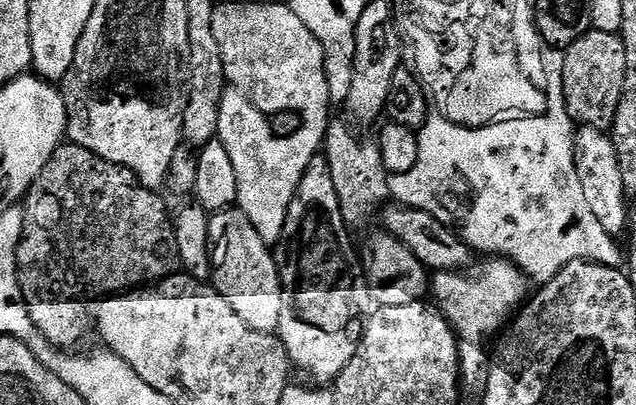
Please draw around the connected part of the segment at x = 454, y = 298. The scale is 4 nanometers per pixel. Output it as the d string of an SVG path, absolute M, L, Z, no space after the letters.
M491 257L483 262L487 263L474 268L475 275L444 271L436 274L429 283L433 299L435 295L434 302L455 330L459 342L461 379L464 384L475 383L478 379L480 382L484 378L489 359L485 351L483 355L483 342L491 334L494 336L512 318L513 312L529 295L527 276L510 259Z

